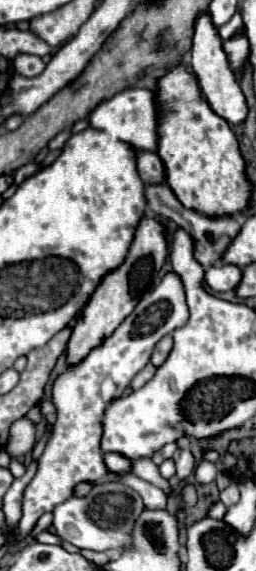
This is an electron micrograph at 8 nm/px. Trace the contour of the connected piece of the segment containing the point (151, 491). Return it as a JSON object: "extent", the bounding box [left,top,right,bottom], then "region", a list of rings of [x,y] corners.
{"extent":[17,272,189,544],"region":[[[167,272],[161,278],[159,286],[143,294],[135,310],[121,322],[121,326],[101,346],[97,346],[79,366],[67,366],[67,370],[55,380],[53,404],[57,408],[57,422],[53,426],[53,436],[39,458],[37,474],[29,482],[23,494],[23,516],[17,526],[19,528],[17,544],[31,532],[31,528],[35,526],[41,514],[51,512],[57,504],[71,498],[73,488],[79,482],[93,482],[93,484],[123,482],[143,498],[147,510],[167,508],[167,496],[157,486],[137,478],[135,474],[119,476],[119,474],[111,474],[105,468],[103,450],[99,448],[101,432],[103,432],[101,420],[109,402],[119,398],[127,390],[131,378],[149,362],[155,344],[163,336],[185,326],[187,318],[189,318],[189,310],[185,302],[183,282],[179,274]]]}

